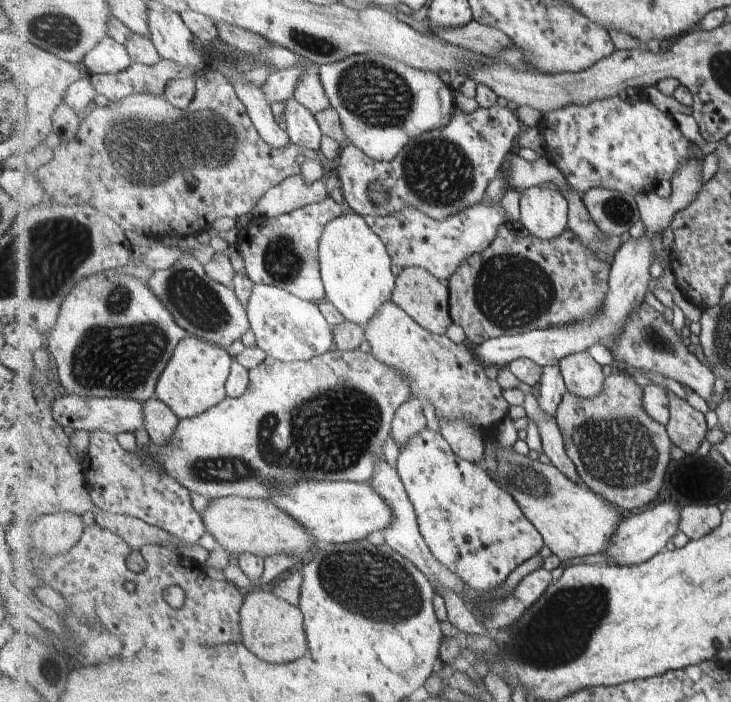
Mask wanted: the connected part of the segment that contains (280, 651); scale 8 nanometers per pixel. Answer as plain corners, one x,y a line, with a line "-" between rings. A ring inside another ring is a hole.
256,586
249,589
244,598
240,618
244,645
261,660
280,665
295,662
309,653
307,636
303,630
303,612
297,606
277,596
270,588

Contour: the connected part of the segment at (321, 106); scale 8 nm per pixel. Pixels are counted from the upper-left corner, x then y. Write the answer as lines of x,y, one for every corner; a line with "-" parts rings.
310,69
301,76
297,90
294,96
303,106
306,106
316,115
319,112
325,112
331,107
329,97
325,92
323,82
317,69

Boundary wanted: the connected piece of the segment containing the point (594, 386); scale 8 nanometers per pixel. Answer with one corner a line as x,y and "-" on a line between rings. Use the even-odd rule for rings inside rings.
589,351
569,353
559,364
571,393
583,398
593,398
603,392
607,374
603,365

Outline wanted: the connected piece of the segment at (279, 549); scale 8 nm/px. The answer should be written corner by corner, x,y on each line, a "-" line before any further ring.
238,496
217,498
209,501
207,507
200,513
207,533
211,534
234,558
242,554
254,554
264,559
281,553
295,554
295,556
299,554
299,556
303,556
305,552
309,552
313,548
315,543
318,543
312,534
309,534
305,530
305,526
301,526
291,514
287,514
285,510
273,504
271,499

